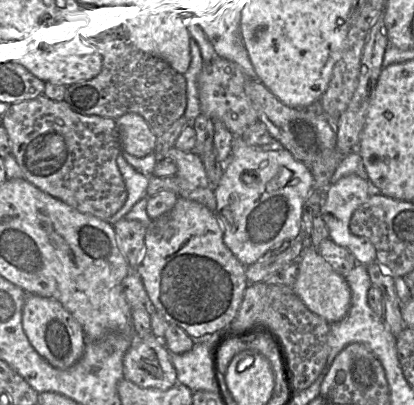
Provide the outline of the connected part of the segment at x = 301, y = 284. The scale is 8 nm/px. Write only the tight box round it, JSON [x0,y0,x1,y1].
[292,247,351,324]

